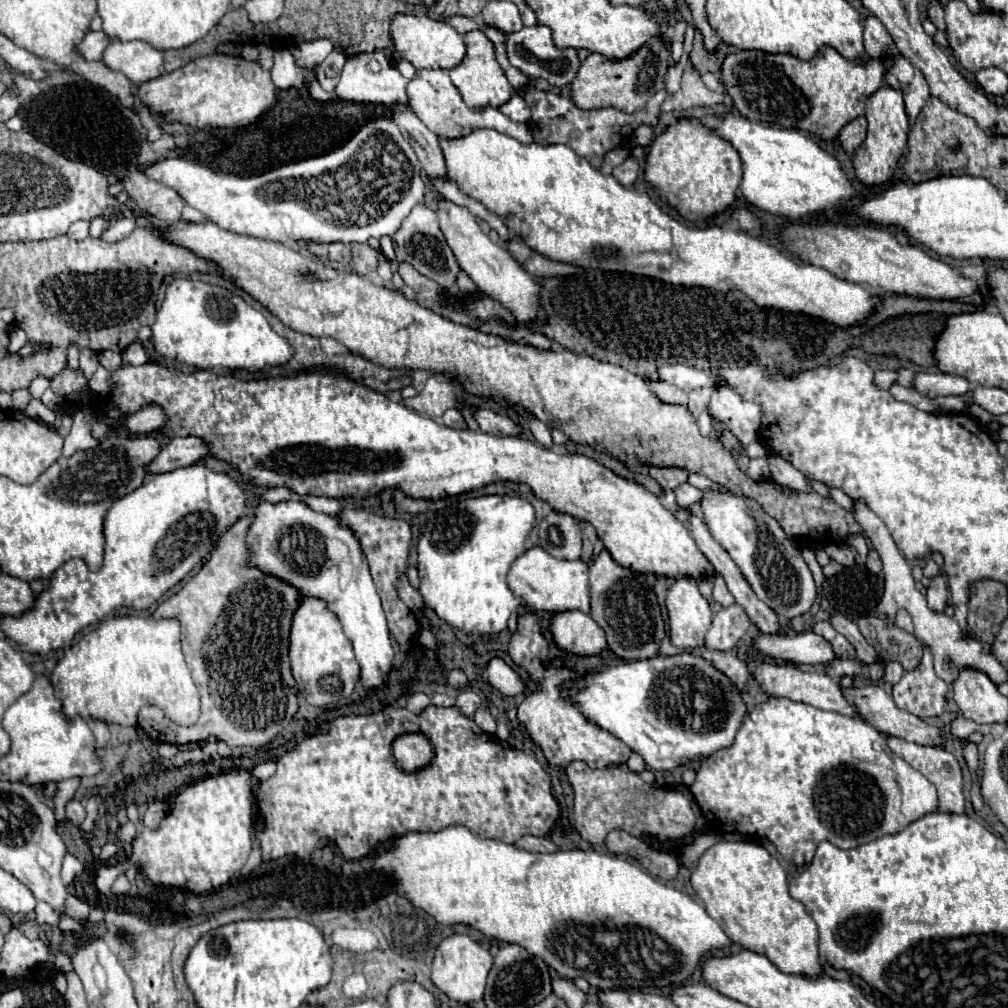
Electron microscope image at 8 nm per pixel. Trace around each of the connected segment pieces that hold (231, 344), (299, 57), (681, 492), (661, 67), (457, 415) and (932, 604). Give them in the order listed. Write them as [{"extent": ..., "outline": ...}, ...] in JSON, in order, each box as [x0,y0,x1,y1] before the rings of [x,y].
[{"extent":[153,278,293,372],"outline":[[[175,278],[165,292],[161,310],[157,312],[153,330],[155,352],[169,360],[179,360],[201,370],[229,368],[259,372],[265,366],[287,364],[293,346],[279,336],[267,318],[249,306],[241,296],[201,280]]]},{"extent":[291,40,333,70],"outline":[[[311,40],[311,42],[299,42],[291,48],[291,54],[295,58],[295,64],[303,70],[313,70],[319,66],[325,56],[333,50],[329,40]]]},{"extent":[675,482,703,508],"outline":[[[683,482],[683,484],[679,484],[679,486],[675,488],[675,496],[677,496],[677,504],[687,508],[687,506],[691,506],[691,504],[699,502],[699,500],[701,500],[701,496],[703,496],[703,492],[701,492],[701,490],[697,490],[697,488],[693,488],[691,484]]]},{"extent":[571,36,669,112],"outline":[[[661,36],[649,38],[637,52],[623,60],[609,60],[599,52],[591,52],[581,62],[581,68],[571,82],[571,100],[583,110],[613,106],[623,112],[639,112],[655,92],[665,88],[663,76],[669,68],[669,54],[669,46]]]},{"extent":[443,408,467,428],"outline":[[[451,408],[443,414],[443,424],[449,428],[467,428],[467,422],[463,420],[463,416],[457,408]]]},{"extent":[927,576,949,612],"outline":[[[935,576],[927,588],[927,604],[933,612],[943,612],[949,600],[949,588],[943,576]]]}]

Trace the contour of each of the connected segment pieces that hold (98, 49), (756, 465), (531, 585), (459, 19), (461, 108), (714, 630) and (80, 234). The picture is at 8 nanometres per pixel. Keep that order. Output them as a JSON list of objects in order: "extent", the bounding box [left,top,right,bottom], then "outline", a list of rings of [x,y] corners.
[{"extent":[79,30,113,60],"outline":[[[103,30],[99,32],[89,32],[85,36],[85,40],[79,44],[79,52],[87,58],[87,60],[101,60],[103,50],[113,42],[113,38],[109,38]]]},{"extent":[747,458,771,480],"outline":[[[753,458],[747,466],[747,472],[749,472],[749,476],[753,476],[753,480],[767,480],[771,476],[765,458]]]},{"extent":[507,546,589,614],"outline":[[[531,546],[523,556],[513,562],[513,568],[507,576],[509,588],[523,598],[525,608],[535,612],[565,612],[581,610],[589,614],[589,566],[583,560],[557,560],[549,556],[541,546]]]},{"extent":[445,16,481,34],"outline":[[[451,16],[451,18],[447,18],[445,22],[451,24],[459,34],[465,34],[465,32],[471,32],[471,30],[475,30],[475,28],[481,28],[479,22],[469,20],[469,18],[465,18],[465,16]]]},{"extent":[407,70,533,144],"outline":[[[421,70],[417,74],[417,78],[413,78],[407,86],[407,92],[409,92],[409,106],[411,110],[419,116],[419,120],[431,130],[435,132],[437,136],[441,138],[463,138],[467,136],[471,130],[477,130],[477,128],[493,128],[493,130],[499,130],[501,134],[507,134],[523,144],[531,144],[533,142],[533,134],[531,130],[527,128],[527,124],[521,124],[521,122],[511,122],[505,114],[501,114],[497,108],[485,108],[485,110],[471,110],[465,106],[459,90],[453,86],[451,78],[449,78],[449,72],[447,70]]]},{"extent":[705,602,753,652],"outline":[[[737,602],[727,608],[721,608],[713,616],[713,624],[705,638],[705,646],[717,652],[731,652],[741,640],[741,636],[751,628],[751,624],[753,620]]]},{"extent":[67,220,89,240],"outline":[[[79,220],[79,222],[73,222],[67,230],[67,236],[71,240],[85,240],[87,238],[87,232],[89,232],[89,222],[87,220]]]}]

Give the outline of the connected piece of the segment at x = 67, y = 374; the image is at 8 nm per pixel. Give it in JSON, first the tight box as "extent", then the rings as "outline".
{"extent":[51,368,87,394],"outline":[[[65,368],[65,372],[61,372],[51,380],[51,390],[59,394],[69,394],[71,390],[77,390],[81,386],[87,386],[87,378],[79,370],[71,370],[71,368]]]}

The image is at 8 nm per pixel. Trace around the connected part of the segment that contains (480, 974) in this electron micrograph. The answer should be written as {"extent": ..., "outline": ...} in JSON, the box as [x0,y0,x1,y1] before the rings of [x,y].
{"extent":[431,934,493,1004],"outline":[[[451,934],[435,950],[433,966],[431,966],[433,968],[431,980],[451,1000],[469,1004],[469,1002],[477,1002],[477,1000],[483,998],[485,980],[487,980],[491,966],[493,966],[493,958],[485,948],[481,948],[477,942],[473,942],[465,934]]]}

